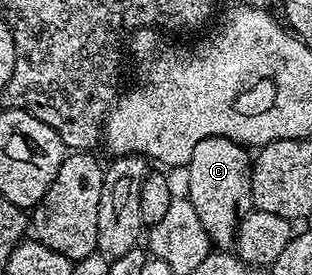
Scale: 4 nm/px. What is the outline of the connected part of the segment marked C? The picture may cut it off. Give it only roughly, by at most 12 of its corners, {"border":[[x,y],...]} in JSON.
{"border":[[206,138],[187,161],[212,247],[235,245],[251,213],[252,155]]}

